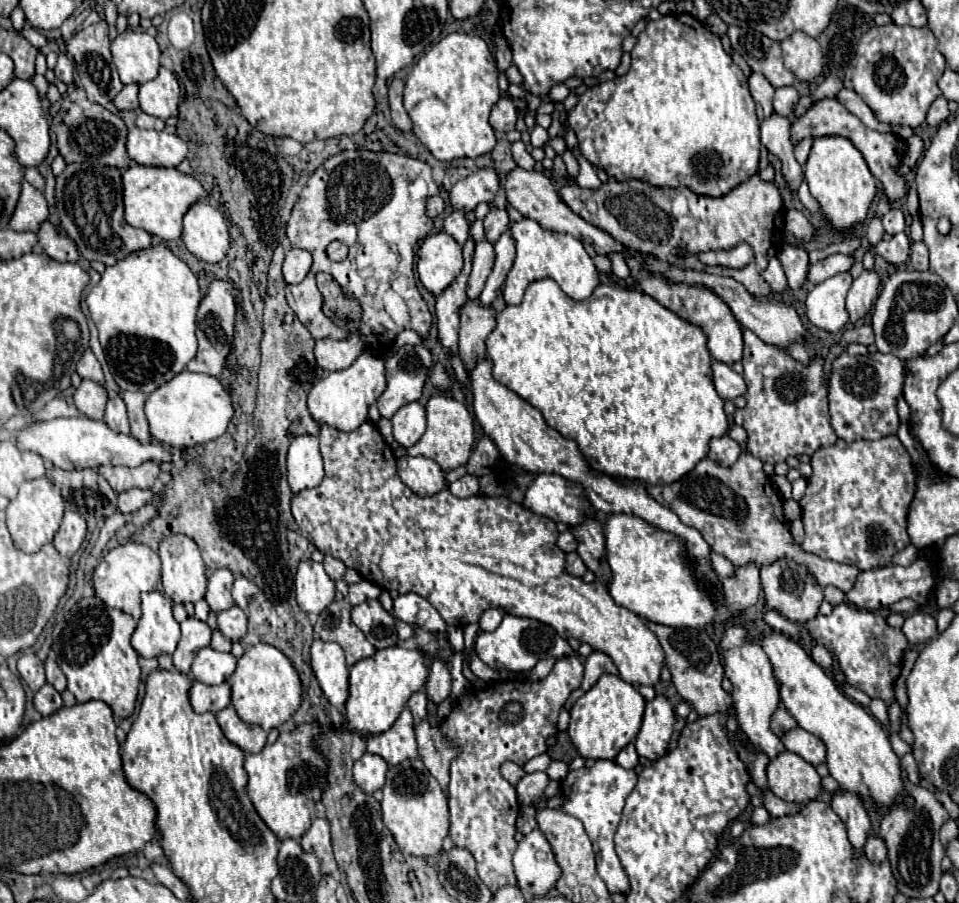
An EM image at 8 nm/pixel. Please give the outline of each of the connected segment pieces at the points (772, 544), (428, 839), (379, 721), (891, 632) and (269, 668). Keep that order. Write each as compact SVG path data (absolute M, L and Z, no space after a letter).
M741 453L741 457L729 467L711 459L703 459L679 481L669 485L647 485L647 491L655 501L675 511L685 525L695 527L711 545L711 549L729 559L735 567L747 563L763 567L789 557L805 565L821 587L835 585L841 591L847 591L855 583L859 569L837 561L825 561L813 553L803 551L803 547L793 541L789 521L783 515L783 501L773 489L769 477L763 473L763 463L751 453Z
M403 761L401 765L389 767L387 783L381 799L383 825L391 831L403 853L415 857L429 857L441 853L441 841L449 835L449 809L447 797L435 777L423 767L421 761Z
M401 645L379 649L373 657L361 659L351 667L349 675L349 699L347 699L347 725L349 731L359 731L361 735L375 735L387 731L395 717L403 711L409 697L423 689L429 675L427 661L421 653L421 649L405 649Z
M841 603L841 605L833 607L833 613L829 617L817 615L817 617L809 619L805 625L807 625L811 637L819 645L823 645L835 653L835 657L839 659L841 669L847 677L847 683L861 689L871 699L875 699L875 697L883 699L887 705L895 699L893 681L901 673L903 655L907 649L907 639L903 637L901 629L889 627L885 617L879 615L877 611L863 611L849 603Z
M257 643L253 645L243 657L237 661L235 673L229 677L231 685L231 705L243 717L243 721L251 725L259 725L263 731L271 731L291 719L291 715L299 709L301 705L301 681L299 675L295 673L291 661L279 653L279 649L267 645L267 643Z

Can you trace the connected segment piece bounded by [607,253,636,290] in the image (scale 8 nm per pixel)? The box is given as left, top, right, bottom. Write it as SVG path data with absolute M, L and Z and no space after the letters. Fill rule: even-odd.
M613 253L607 256L611 261L612 272L620 279L624 280L626 284L635 290L636 282L630 273L625 259L618 253Z

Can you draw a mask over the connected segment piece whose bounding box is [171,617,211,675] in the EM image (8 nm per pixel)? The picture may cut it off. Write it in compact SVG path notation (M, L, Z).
M195 617L185 619L181 623L181 641L179 641L175 653L171 655L173 667L179 673L187 675L191 671L195 655L199 653L199 649L207 647L209 641L211 641L211 629L207 623L195 619Z

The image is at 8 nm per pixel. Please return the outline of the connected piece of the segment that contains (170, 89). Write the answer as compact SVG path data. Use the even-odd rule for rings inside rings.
M161 67L159 75L153 81L139 85L141 109L153 117L167 119L177 115L179 97L181 97L181 89L177 77L167 67Z

